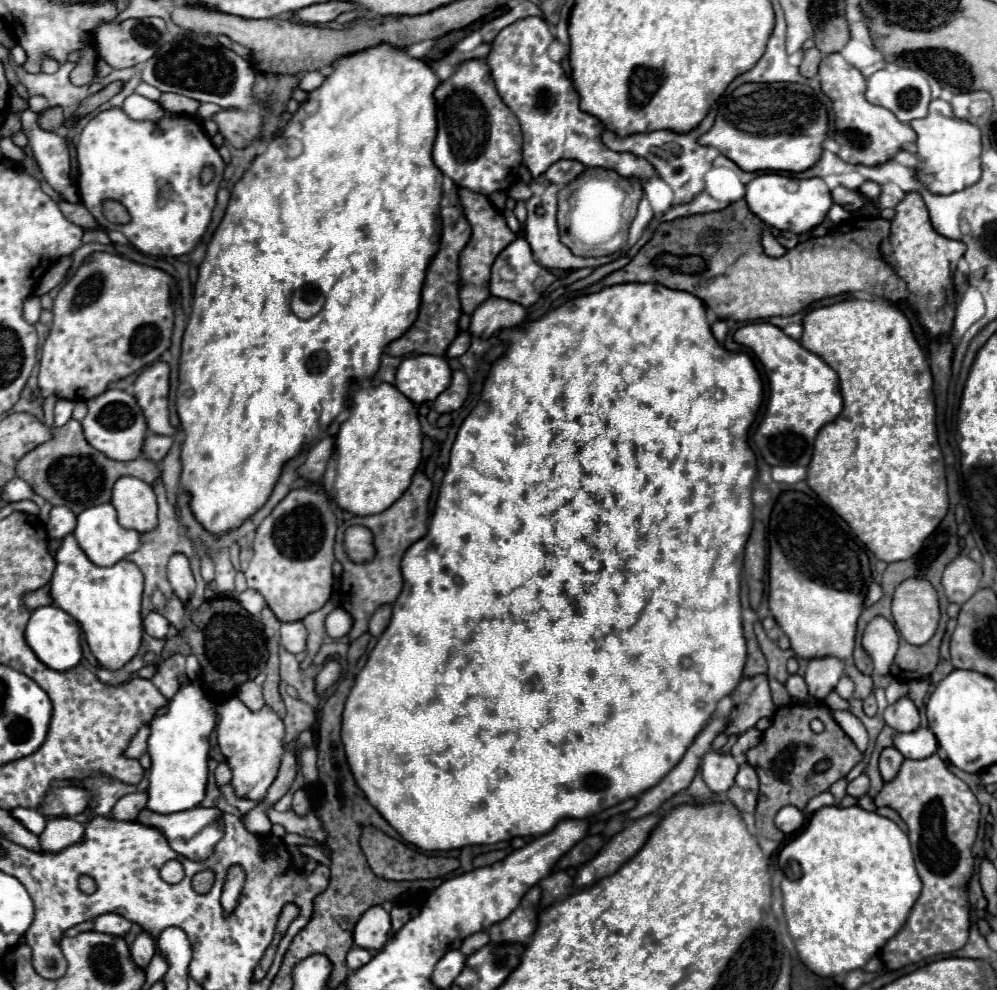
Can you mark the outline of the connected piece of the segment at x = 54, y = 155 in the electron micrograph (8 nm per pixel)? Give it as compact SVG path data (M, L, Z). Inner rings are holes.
M25 110L21 116L23 130L27 133L29 144L35 149L35 158L41 166L45 180L55 188L75 188L71 184L71 162L67 140L59 132L43 130L37 124L37 114L33 110Z

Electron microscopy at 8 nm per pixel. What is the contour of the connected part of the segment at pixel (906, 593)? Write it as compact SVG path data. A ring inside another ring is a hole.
M923 578L905 580L895 590L891 612L896 629L909 644L925 644L939 624L937 592Z

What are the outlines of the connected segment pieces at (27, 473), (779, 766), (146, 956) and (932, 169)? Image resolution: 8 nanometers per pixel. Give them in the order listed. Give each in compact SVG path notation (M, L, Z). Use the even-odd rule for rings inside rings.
M69 420L63 428L57 428L57 434L45 444L31 450L17 464L17 474L31 488L41 494L53 506L67 506L73 514L81 514L85 508L111 502L111 490L117 482L117 476L133 476L147 484L155 484L161 476L161 466L149 458L137 458L131 462L117 462L97 452L83 436L79 420ZM71 466L71 470L69 470Z
M789 704L779 708L759 746L751 748L745 756L759 776L759 802L755 812L757 836L765 836L775 842L781 842L783 838L783 834L773 824L773 816L779 808L795 806L803 810L813 796L827 792L833 782L845 778L847 772L863 760L863 754L833 720L831 710L825 704ZM813 718L819 718L825 724L825 730L821 734L815 734L809 728L809 722Z
M143 930L143 932L135 938L135 942L133 942L133 946L131 946L131 956L133 956L133 960L135 960L135 964L137 964L139 968L147 968L149 960L153 958L153 954L155 954L155 938L153 938L149 932Z
M931 100L929 114L913 120L911 128L917 132L917 154L925 162L925 166L919 168L919 180L931 192L951 194L981 178L981 130L967 120L955 118L949 102Z

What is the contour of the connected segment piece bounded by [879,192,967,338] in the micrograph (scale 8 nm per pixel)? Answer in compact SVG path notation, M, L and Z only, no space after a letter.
M907 192L905 198L895 208L895 218L891 220L891 234L881 242L883 260L893 266L895 274L905 280L907 290L915 294L917 310L921 312L921 320L929 330L931 338L943 336L953 322L945 320L945 296L953 290L953 270L957 268L959 258L965 254L965 244L961 240L951 240L941 236L931 220L923 198L917 192Z

